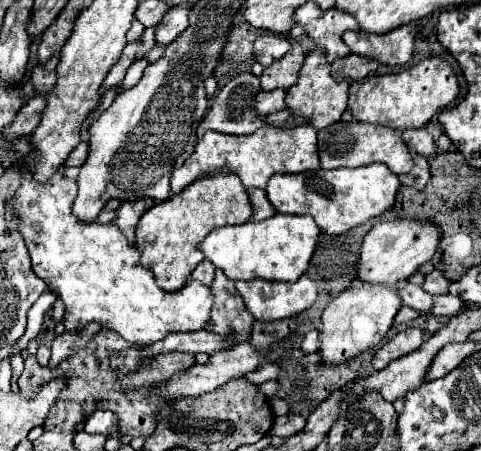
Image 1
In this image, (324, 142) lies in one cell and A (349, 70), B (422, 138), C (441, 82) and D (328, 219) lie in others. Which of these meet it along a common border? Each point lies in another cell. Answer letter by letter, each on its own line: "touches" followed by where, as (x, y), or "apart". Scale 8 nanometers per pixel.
A: apart
B: touches (405, 144)
C: touches (378, 124)
D: touches (364, 165)

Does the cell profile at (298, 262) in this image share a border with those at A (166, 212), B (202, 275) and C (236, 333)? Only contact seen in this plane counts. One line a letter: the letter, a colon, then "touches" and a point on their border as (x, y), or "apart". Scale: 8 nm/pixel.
A: touches (217, 228)
B: touches (211, 263)
C: touches (225, 274)

